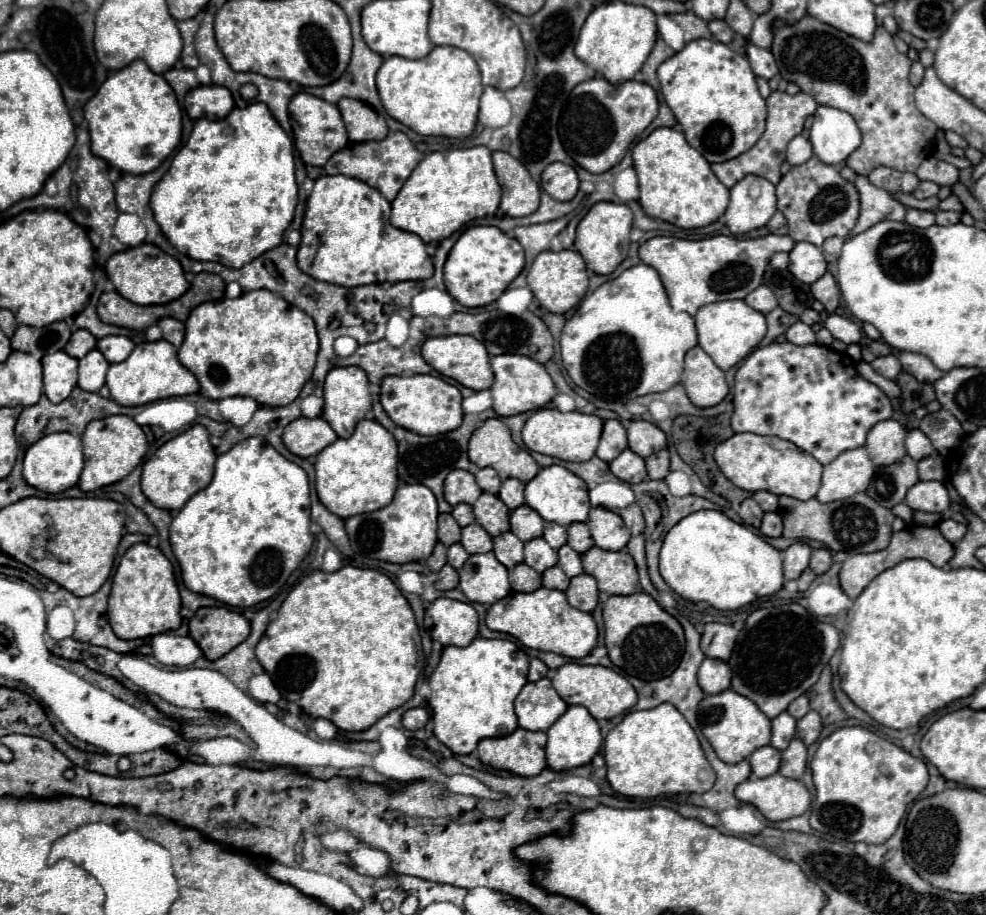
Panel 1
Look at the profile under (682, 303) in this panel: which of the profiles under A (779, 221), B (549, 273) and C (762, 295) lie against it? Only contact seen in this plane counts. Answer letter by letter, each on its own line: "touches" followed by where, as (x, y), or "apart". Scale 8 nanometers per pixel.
A: touches (777, 234)
B: apart
C: touches (753, 290)

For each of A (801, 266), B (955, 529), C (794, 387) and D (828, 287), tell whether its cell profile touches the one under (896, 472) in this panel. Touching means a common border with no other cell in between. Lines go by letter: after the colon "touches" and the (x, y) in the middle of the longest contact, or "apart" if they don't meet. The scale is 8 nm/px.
A: apart
B: apart
C: apart
D: apart

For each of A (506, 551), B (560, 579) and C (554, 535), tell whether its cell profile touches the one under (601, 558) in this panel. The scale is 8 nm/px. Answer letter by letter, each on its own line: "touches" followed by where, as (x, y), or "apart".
A: apart
B: apart
C: apart

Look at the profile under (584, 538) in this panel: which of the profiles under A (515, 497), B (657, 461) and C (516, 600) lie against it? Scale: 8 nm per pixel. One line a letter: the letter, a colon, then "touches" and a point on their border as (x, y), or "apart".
A: apart
B: apart
C: apart

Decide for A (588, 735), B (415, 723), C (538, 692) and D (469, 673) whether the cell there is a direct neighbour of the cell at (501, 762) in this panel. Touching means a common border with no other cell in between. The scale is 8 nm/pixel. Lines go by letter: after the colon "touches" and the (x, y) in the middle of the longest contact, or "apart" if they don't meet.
A: touches (544, 750)
B: apart
C: touches (531, 730)
D: touches (494, 737)

